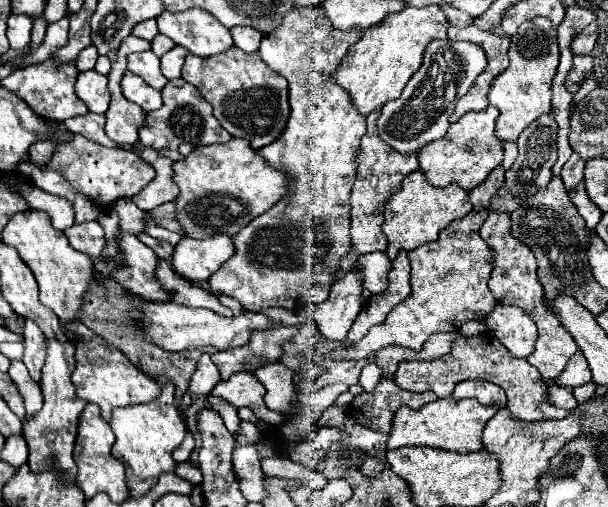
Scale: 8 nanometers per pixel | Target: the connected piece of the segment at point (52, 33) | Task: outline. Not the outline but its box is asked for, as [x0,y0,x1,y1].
[22,16,68,66]

